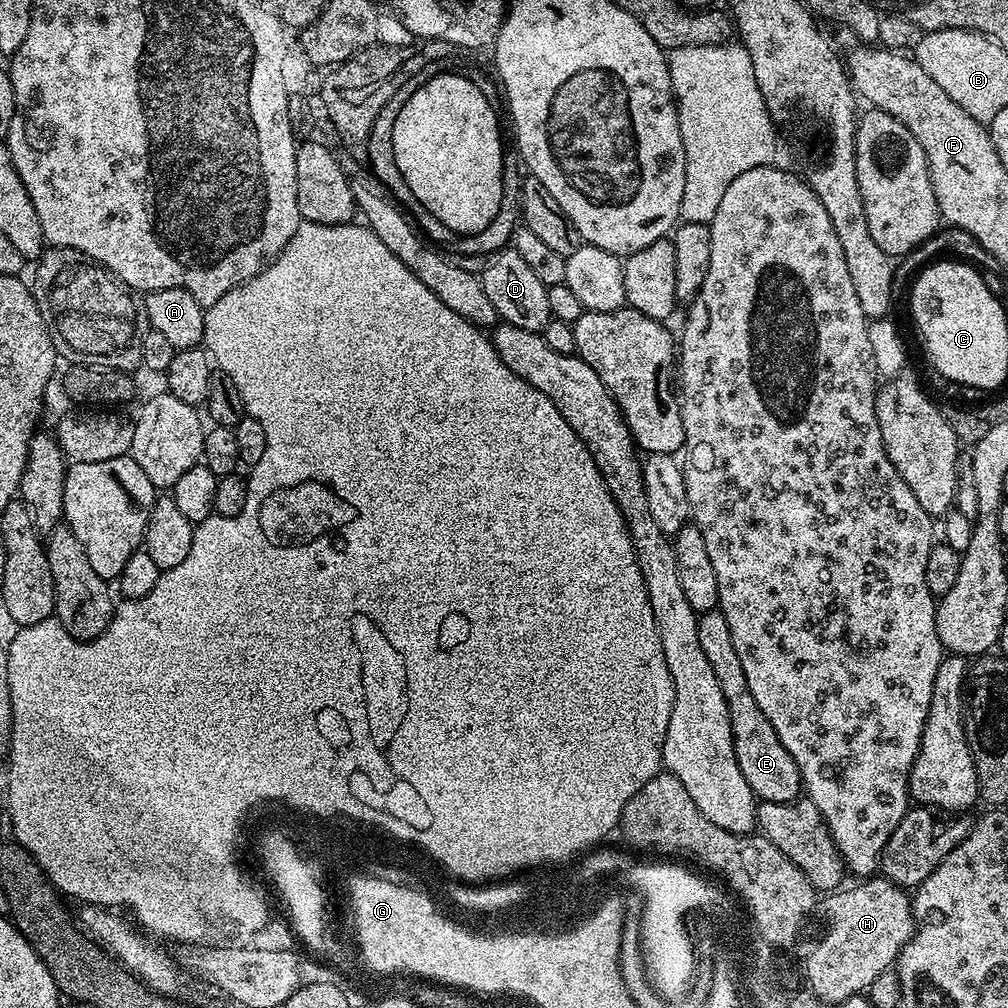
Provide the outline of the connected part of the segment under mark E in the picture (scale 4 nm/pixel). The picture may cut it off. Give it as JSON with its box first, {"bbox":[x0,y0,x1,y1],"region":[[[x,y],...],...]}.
{"bbox":[698,612,802,802],"region":[[[719,612],[699,613],[698,642],[702,646],[702,654],[714,669],[714,678],[718,678],[718,686],[722,686],[722,698],[726,698],[726,706],[730,714],[734,754],[738,758],[738,766],[742,770],[742,778],[750,782],[750,790],[760,802],[790,802],[797,799],[802,792],[800,771],[790,758],[790,750],[782,746],[774,726],[758,710],[758,702],[754,702],[754,694],[750,694],[750,686],[746,682],[746,674],[742,670],[742,662],[738,662],[738,654],[732,648],[732,639],[726,618]]]}

